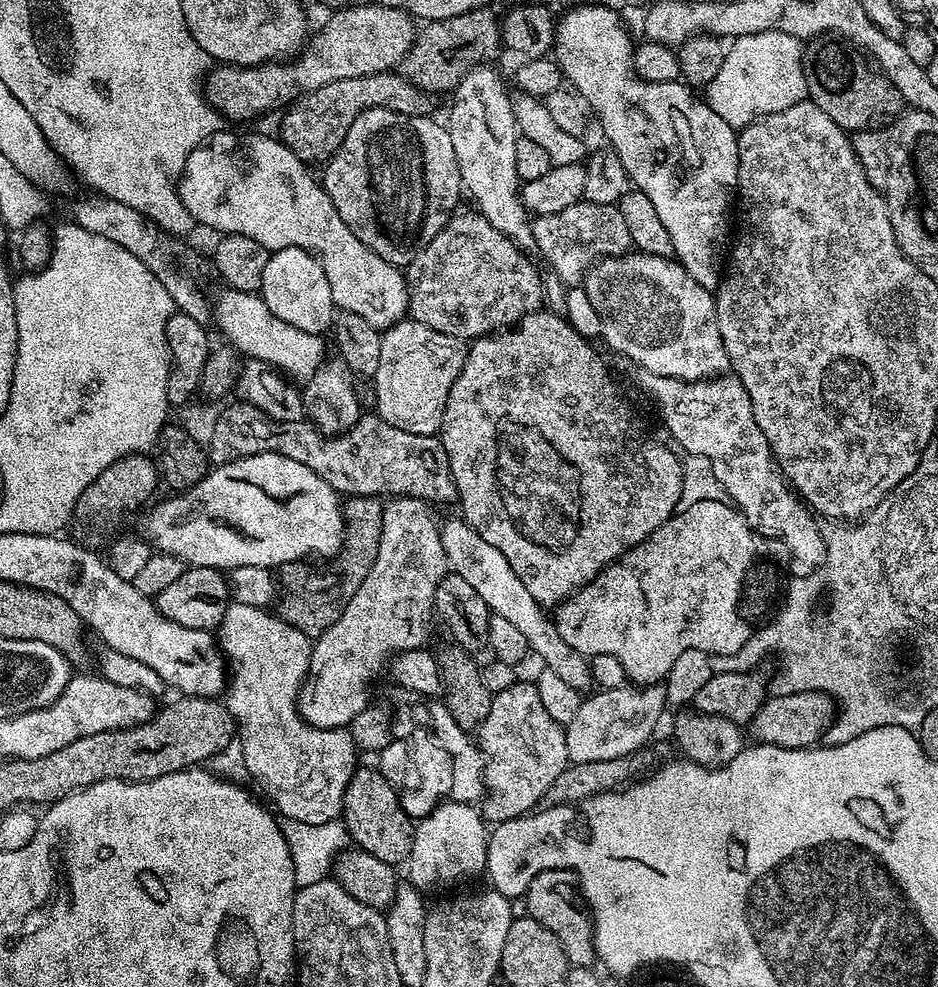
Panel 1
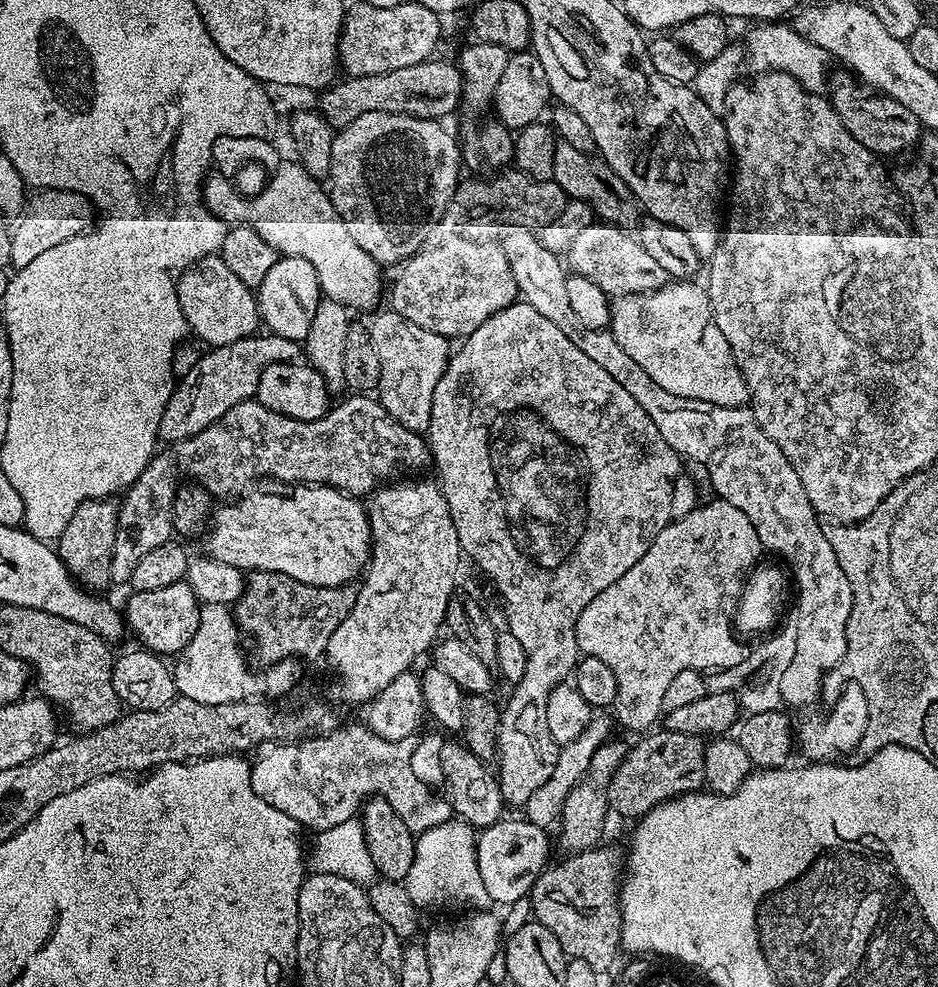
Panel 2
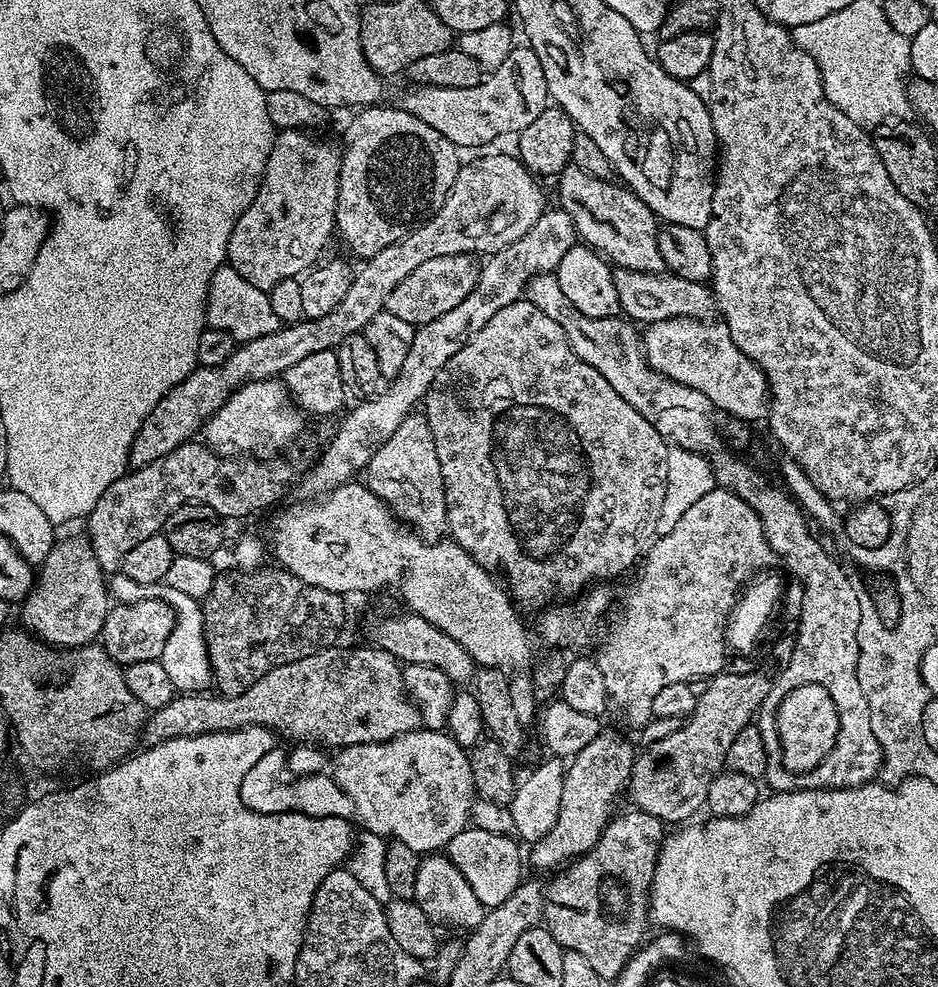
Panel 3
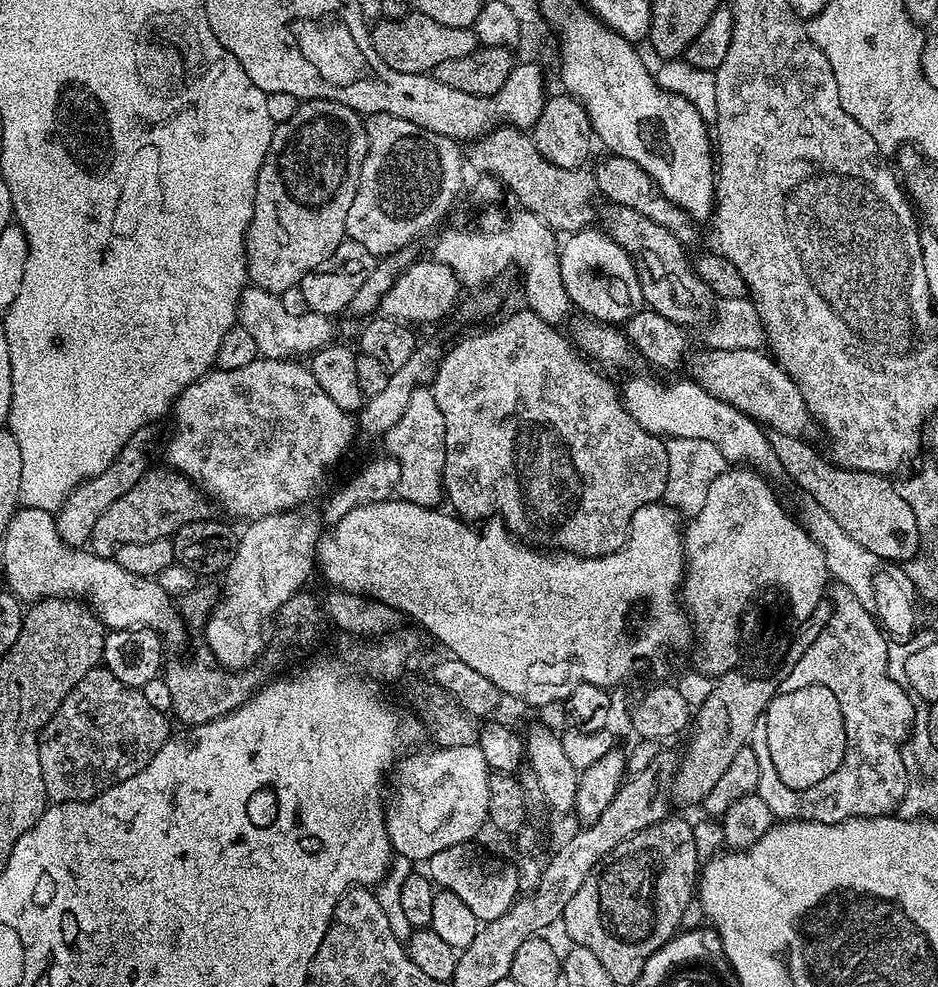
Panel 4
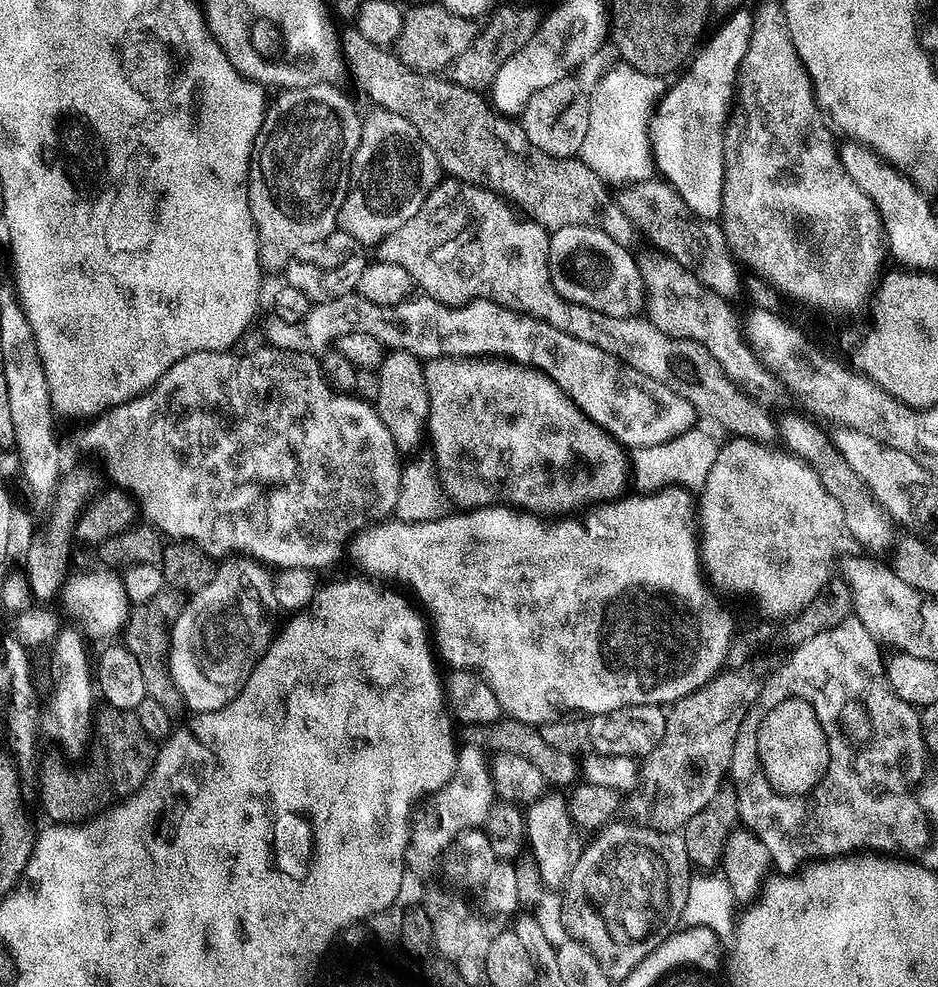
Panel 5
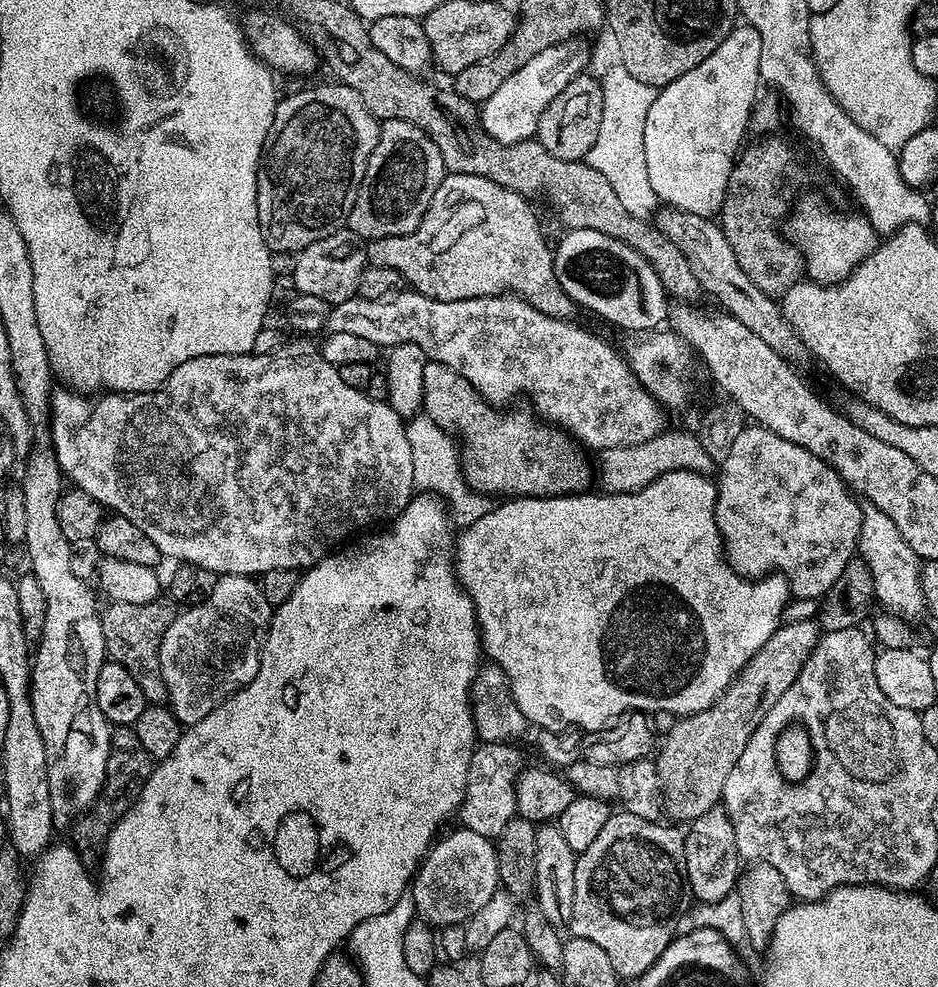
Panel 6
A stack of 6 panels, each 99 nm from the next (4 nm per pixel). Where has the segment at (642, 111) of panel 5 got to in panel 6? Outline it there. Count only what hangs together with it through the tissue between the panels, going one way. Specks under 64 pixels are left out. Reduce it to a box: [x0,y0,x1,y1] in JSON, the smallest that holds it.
[584,62,659,220]

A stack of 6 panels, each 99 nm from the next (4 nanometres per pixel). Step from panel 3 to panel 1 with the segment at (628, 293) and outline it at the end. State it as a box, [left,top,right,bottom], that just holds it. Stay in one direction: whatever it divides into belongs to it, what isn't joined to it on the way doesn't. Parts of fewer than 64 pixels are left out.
[532,199,632,286]

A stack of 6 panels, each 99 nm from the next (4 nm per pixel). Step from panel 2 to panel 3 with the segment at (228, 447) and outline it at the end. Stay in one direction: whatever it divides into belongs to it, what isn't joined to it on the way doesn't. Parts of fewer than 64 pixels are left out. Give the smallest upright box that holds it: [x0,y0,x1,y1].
[86,442,292,574]

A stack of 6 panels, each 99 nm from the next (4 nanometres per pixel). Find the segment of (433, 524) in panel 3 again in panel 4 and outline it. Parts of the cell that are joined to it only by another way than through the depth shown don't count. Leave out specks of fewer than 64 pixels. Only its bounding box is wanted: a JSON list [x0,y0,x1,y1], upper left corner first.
[382,386,446,508]

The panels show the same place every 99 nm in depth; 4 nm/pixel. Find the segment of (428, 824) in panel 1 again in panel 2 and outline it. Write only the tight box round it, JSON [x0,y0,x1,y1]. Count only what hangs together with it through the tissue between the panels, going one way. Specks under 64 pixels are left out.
[402,818,494,910]

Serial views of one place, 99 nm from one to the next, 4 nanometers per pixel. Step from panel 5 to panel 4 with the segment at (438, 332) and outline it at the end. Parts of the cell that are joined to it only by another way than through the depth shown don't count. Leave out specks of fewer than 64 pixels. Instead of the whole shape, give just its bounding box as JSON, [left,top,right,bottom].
[238,286,785,482]

